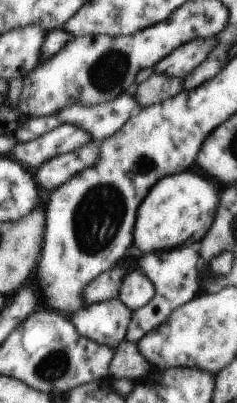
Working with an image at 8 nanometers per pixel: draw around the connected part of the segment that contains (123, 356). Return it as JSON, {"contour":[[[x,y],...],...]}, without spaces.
{"contour":[[[127,338],[112,350],[108,376],[113,379],[131,379],[133,381],[147,377],[151,373],[148,362],[139,354],[136,344]]]}

